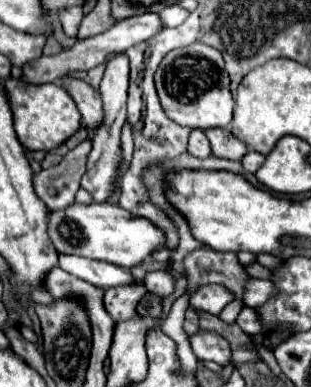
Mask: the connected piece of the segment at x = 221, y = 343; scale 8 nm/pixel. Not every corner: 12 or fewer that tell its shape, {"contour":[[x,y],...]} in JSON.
{"contour":[[199,330],[191,348],[199,360],[231,364],[229,342]]}

